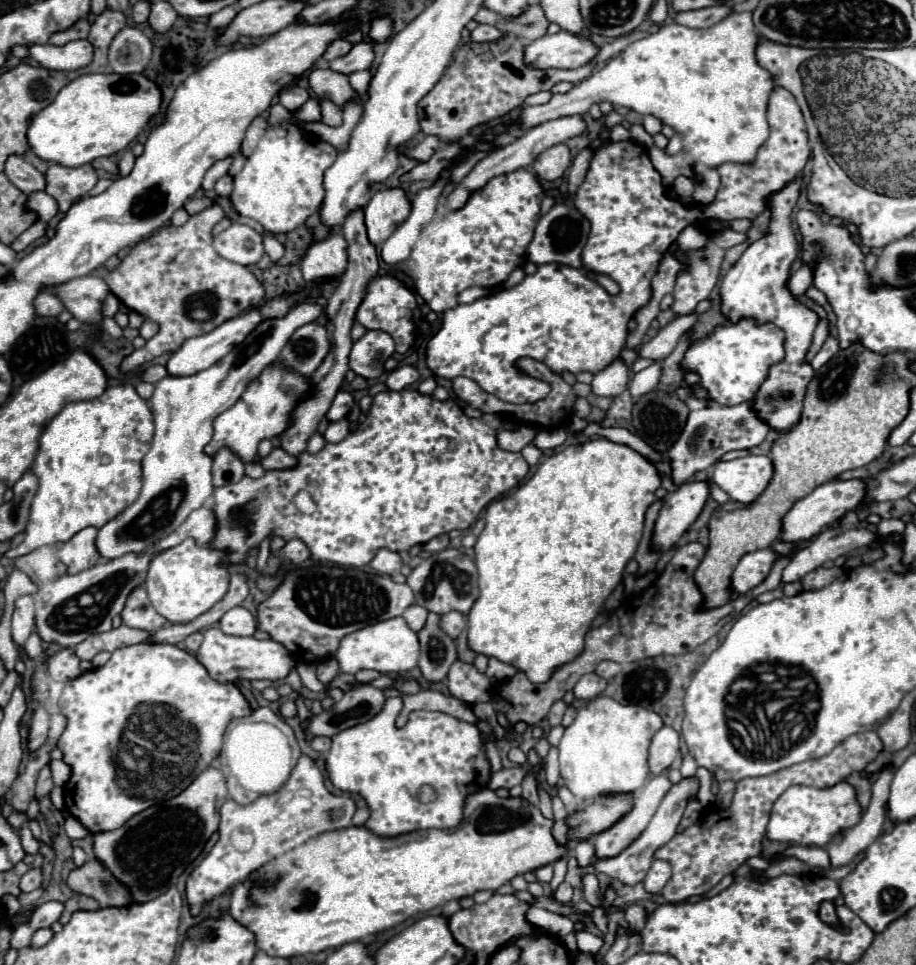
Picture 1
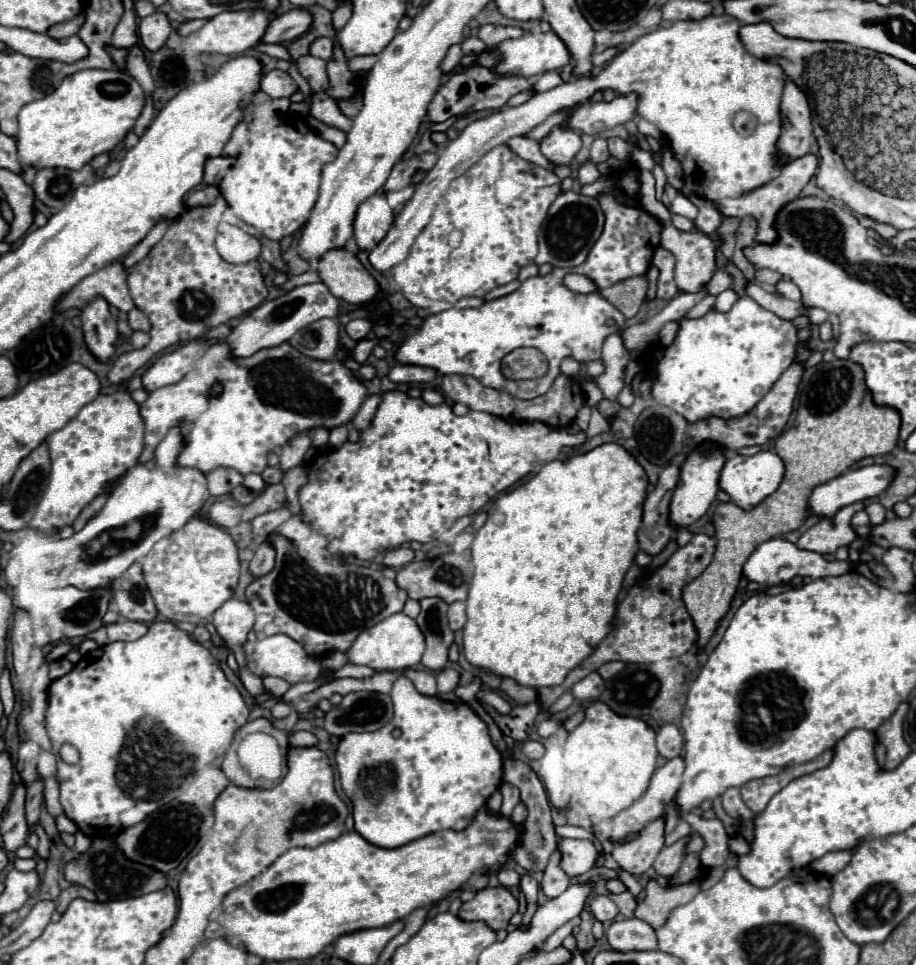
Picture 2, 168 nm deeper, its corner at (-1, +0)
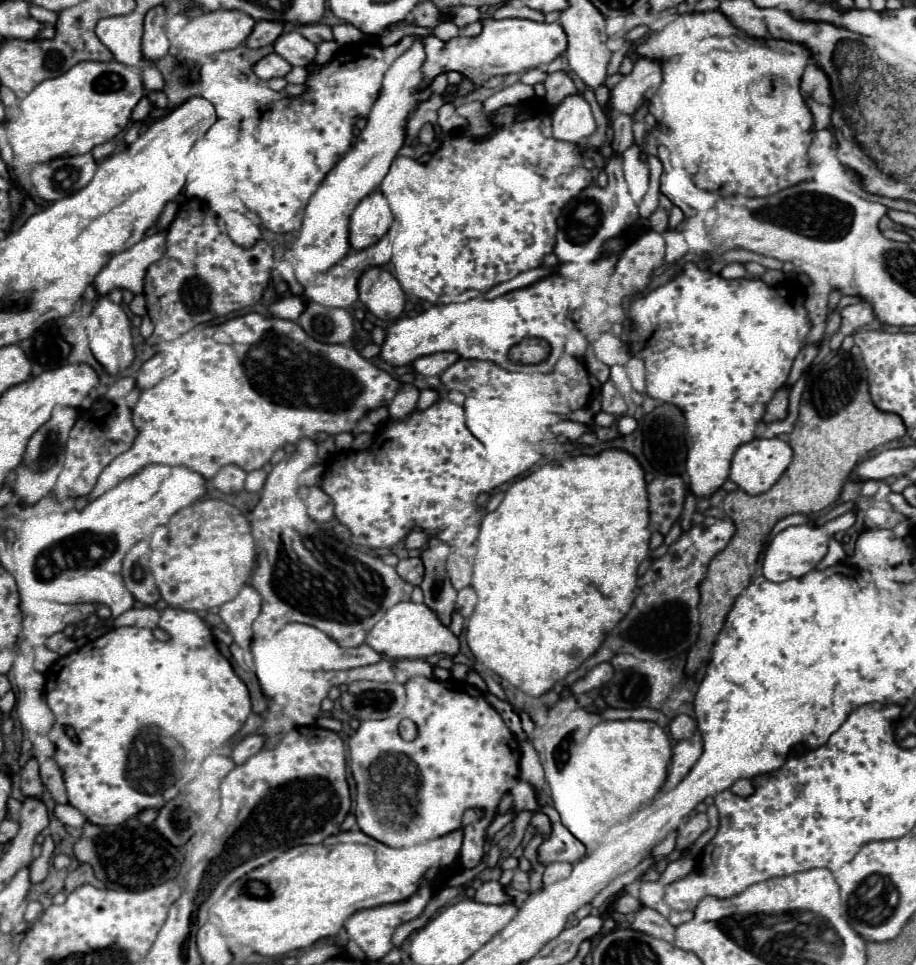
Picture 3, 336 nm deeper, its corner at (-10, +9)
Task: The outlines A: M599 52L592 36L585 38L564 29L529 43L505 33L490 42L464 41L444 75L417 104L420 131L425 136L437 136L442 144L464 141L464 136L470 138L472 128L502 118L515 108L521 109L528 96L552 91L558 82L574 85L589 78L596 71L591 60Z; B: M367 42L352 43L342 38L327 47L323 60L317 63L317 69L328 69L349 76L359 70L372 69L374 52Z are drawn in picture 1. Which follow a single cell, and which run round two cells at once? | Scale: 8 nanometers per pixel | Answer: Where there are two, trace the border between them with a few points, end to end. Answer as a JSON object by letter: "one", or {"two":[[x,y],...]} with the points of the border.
{"A":{"two":[[526,43],[523,59],[529,66],[575,68],[590,63]]},"B":{"two":[[354,43],[344,55],[335,57],[332,60],[323,60]]}}

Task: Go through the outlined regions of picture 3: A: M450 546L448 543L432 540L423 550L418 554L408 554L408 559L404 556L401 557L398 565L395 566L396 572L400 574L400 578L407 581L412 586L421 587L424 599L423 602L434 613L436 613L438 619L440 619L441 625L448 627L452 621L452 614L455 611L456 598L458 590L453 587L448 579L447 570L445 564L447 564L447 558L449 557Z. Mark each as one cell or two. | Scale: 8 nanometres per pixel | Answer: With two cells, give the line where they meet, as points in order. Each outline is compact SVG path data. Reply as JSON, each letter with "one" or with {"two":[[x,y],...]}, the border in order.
{"A":{"two":[[418,554],[424,568],[420,585]]}}

